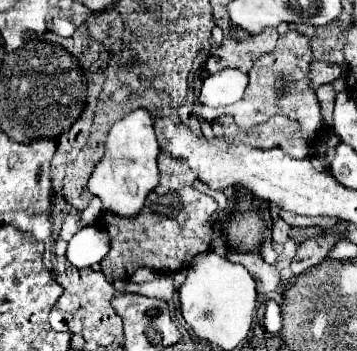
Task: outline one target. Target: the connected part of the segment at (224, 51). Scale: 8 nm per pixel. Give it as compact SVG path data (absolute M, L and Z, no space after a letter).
M266 29L262 35L254 35L244 41L234 41L226 37L224 43L218 49L214 49L214 53L208 57L206 71L218 73L222 69L234 67L248 73L258 57L270 53L276 47L276 39L278 39L276 29Z

